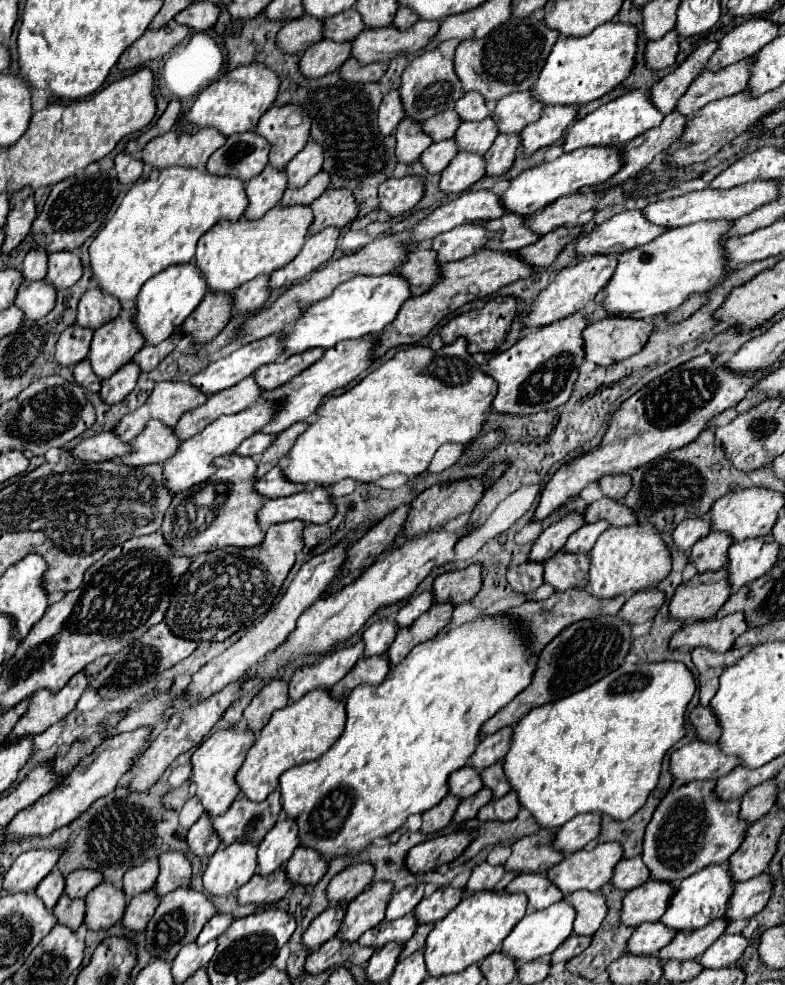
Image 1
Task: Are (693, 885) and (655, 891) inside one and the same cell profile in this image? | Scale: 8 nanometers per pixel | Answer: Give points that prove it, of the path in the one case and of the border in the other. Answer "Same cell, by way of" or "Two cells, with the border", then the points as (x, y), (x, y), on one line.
Two cells, with the border (660, 920), (660, 918), (662, 918), (662, 916), (664, 915), (664, 912), (666, 912), (666, 908), (670, 903), (670, 898), (674, 895), (675, 886)

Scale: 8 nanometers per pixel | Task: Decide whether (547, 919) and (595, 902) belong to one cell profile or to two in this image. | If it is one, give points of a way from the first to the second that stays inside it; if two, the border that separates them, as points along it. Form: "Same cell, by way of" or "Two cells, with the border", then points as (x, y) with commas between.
Two cells, with the border (563, 901), (563, 903), (569, 904), (569, 907), (572, 907), (575, 910), (573, 933)

